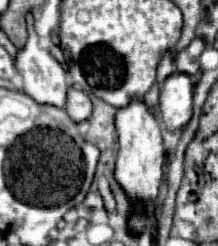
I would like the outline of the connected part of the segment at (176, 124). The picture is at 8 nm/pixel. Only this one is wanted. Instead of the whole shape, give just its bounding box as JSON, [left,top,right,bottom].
[159,74,193,132]

